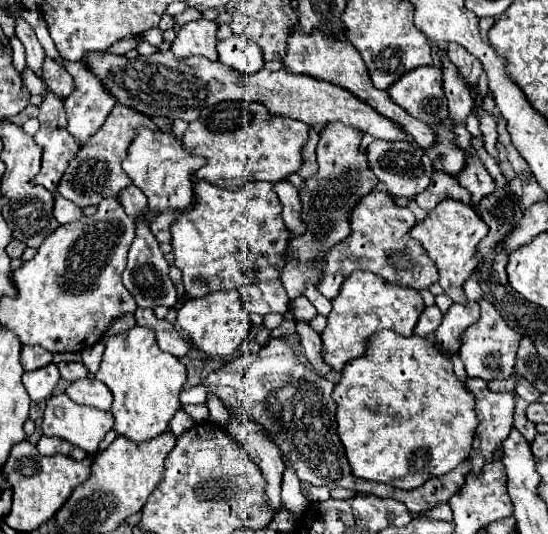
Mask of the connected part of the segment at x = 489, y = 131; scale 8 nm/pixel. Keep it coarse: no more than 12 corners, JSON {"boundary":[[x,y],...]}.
{"boundary":[[477,107],[485,149],[497,159],[495,117]]}

